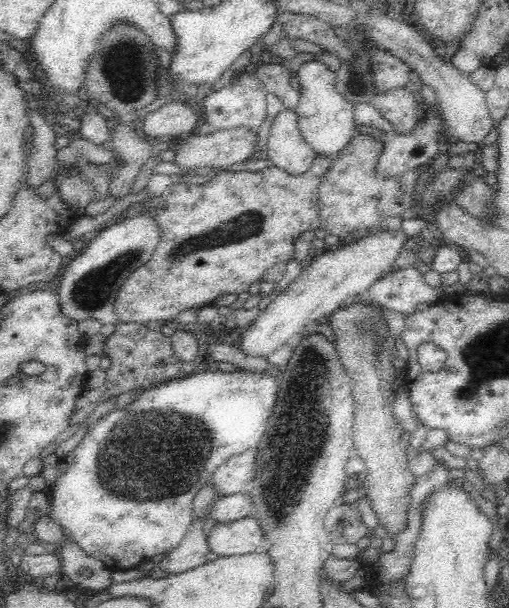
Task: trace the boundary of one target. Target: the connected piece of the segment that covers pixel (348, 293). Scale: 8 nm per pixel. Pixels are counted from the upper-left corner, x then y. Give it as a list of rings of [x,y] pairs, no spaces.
[[[401,227],[392,231],[373,231],[361,236],[355,244],[349,244],[349,242],[345,245],[339,244],[316,257],[311,265],[301,271],[301,274],[285,290],[277,292],[275,299],[257,313],[255,320],[249,324],[247,330],[235,335],[239,337],[237,349],[250,358],[268,359],[276,348],[293,342],[298,335],[301,335],[309,322],[325,320],[333,311],[343,308],[356,294],[364,293],[371,284],[375,284],[377,279],[383,277],[384,273],[394,266],[395,258],[404,248],[403,244],[407,238]]]

